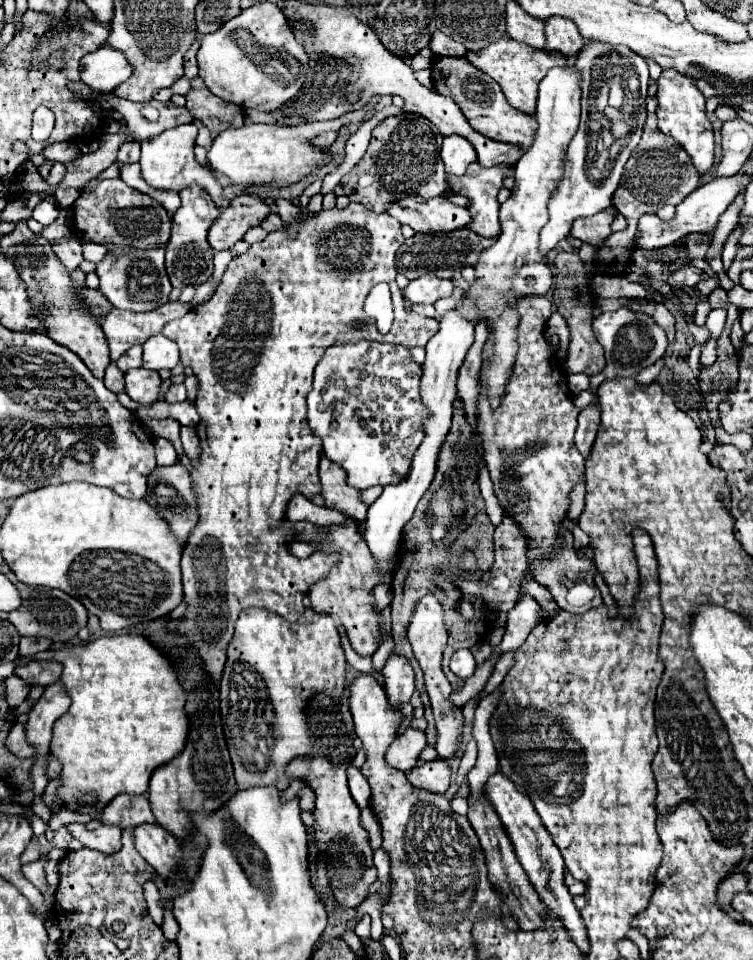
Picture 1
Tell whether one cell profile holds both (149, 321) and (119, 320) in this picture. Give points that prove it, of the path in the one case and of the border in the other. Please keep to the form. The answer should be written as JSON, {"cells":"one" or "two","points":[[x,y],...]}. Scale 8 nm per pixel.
{"cells":"one","points":[[143,335]]}

